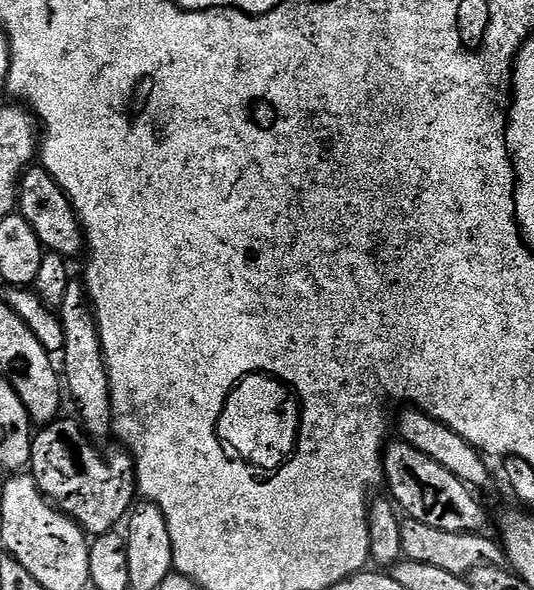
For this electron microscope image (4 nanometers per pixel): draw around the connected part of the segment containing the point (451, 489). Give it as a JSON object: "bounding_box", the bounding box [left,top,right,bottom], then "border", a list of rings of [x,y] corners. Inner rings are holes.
{"bounding_box":[382,439,490,533],"border":[[[394,439],[387,444],[382,458],[382,469],[385,484],[390,484],[389,496],[411,521],[428,523],[428,527],[457,533],[482,533],[490,521],[485,507],[478,505],[477,499],[473,497],[475,494],[471,486],[456,479],[456,475],[452,475],[448,467],[440,467],[436,459],[430,459],[424,451],[418,451],[407,441]]]}

